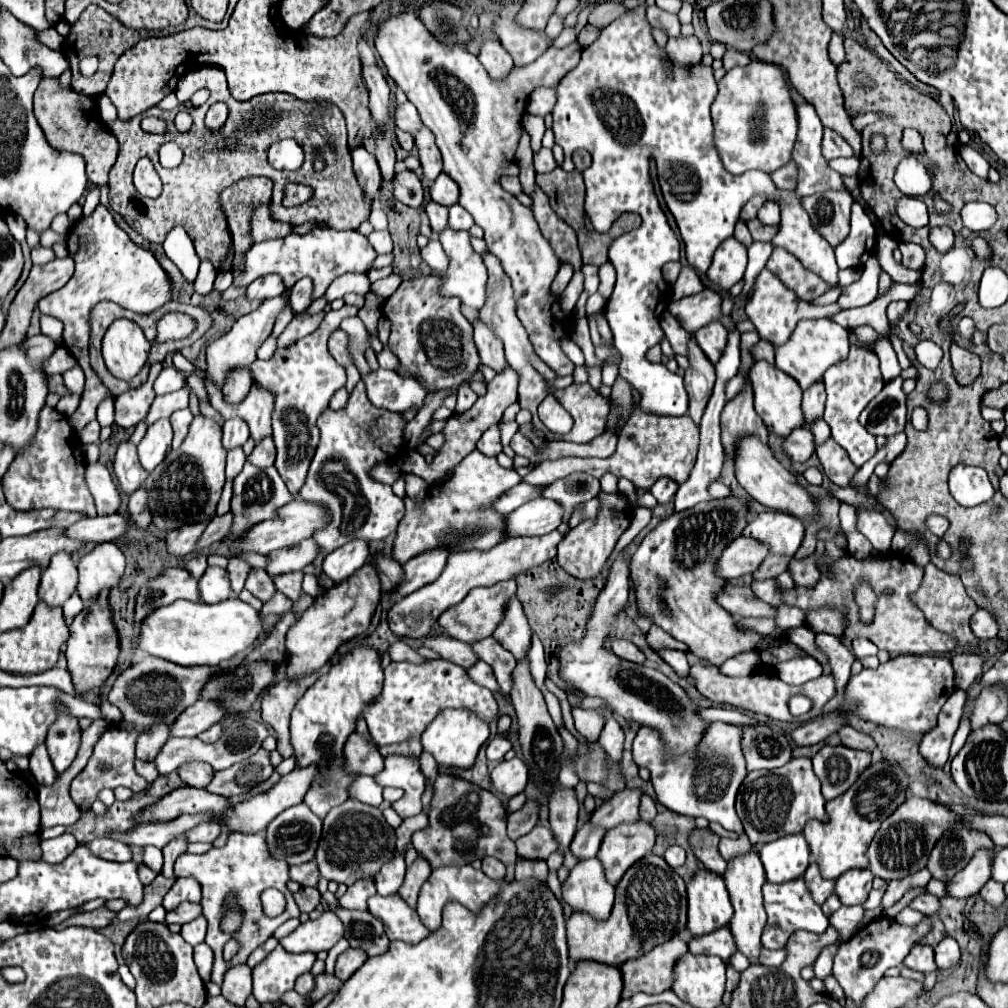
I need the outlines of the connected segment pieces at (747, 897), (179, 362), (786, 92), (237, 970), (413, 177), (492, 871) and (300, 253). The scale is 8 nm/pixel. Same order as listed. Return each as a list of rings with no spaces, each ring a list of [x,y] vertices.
[[[752,849],[746,855],[738,855],[738,857],[730,859],[726,873],[724,873],[724,881],[726,881],[730,901],[734,907],[730,929],[732,929],[732,935],[736,939],[736,947],[740,953],[744,953],[750,959],[750,963],[758,963],[758,955],[762,949],[760,935],[762,935],[764,925],[766,925],[766,911],[762,905],[762,885],[766,883],[766,873],[764,873],[762,861],[758,857],[758,851]]]
[[[180,351],[174,353],[174,367],[180,369],[180,371],[188,371],[188,373],[196,373],[196,371],[200,371],[194,363],[190,363],[186,357],[182,357]]]
[[[752,59],[746,67],[730,69],[718,81],[718,95],[712,103],[712,121],[714,121],[714,137],[716,149],[724,167],[734,173],[742,175],[750,169],[760,169],[764,173],[774,173],[776,169],[784,167],[792,159],[792,145],[796,143],[796,103],[792,99],[792,91],[784,79],[780,67],[772,63],[764,63],[760,59]]]
[[[246,963],[230,967],[224,973],[222,995],[234,1005],[244,1005],[246,997],[250,993],[252,993],[252,971],[250,971],[250,967]]]
[[[410,169],[398,171],[392,179],[392,193],[398,201],[402,201],[408,207],[420,207],[424,201],[424,191],[418,175]]]
[[[484,857],[482,871],[484,871],[484,875],[488,875],[494,881],[502,881],[506,875],[506,865],[502,861],[498,861],[496,857]]]
[[[314,227],[306,235],[290,233],[284,239],[254,243],[250,247],[250,251],[244,255],[244,269],[234,271],[234,285],[246,287],[256,277],[262,277],[268,273],[278,273],[285,286],[290,289],[296,281],[303,277],[310,277],[314,281],[312,299],[318,299],[320,295],[326,293],[328,285],[336,277],[350,273],[350,271],[368,273],[374,259],[376,259],[376,251],[370,245],[366,235],[362,235],[358,231],[336,231],[336,229],[328,229],[328,227]]]

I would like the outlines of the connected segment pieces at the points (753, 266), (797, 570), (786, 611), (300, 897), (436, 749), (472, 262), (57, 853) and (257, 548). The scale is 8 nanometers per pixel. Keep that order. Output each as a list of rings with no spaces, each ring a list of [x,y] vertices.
[[[752,243],[752,247],[748,247],[748,267],[746,267],[746,273],[744,273],[744,291],[742,291],[742,297],[746,299],[748,297],[748,291],[756,279],[756,275],[760,273],[760,269],[764,269],[768,257],[772,253],[772,245],[770,243]]]
[[[812,555],[812,557],[806,557],[806,559],[802,559],[802,561],[792,559],[790,565],[788,565],[788,571],[792,573],[794,583],[796,583],[798,587],[812,587],[812,585],[816,585],[818,579],[820,579],[820,567],[818,567],[814,555]]]
[[[778,605],[776,609],[780,609],[780,619],[776,619],[778,627],[802,627],[802,625],[806,625],[806,615],[802,609],[790,607],[790,605]]]
[[[302,887],[298,893],[294,893],[294,901],[300,911],[310,913],[320,903],[320,891],[316,887]]]
[[[444,709],[444,713],[438,713],[438,717],[424,729],[422,733],[422,747],[434,755],[436,763],[440,767],[458,767],[468,769],[474,765],[478,749],[484,745],[484,741],[490,737],[488,725],[476,717],[470,709]]]
[[[446,227],[444,233],[438,235],[438,241],[442,241],[442,247],[444,247],[446,255],[450,257],[448,271],[442,277],[444,283],[442,283],[440,293],[444,293],[444,297],[458,297],[464,305],[478,311],[486,301],[486,265],[482,263],[482,257],[478,253],[474,253],[474,249],[470,247],[470,233],[454,231],[454,229]]]
[[[64,833],[60,837],[42,841],[40,847],[42,847],[42,859],[46,863],[60,863],[78,847],[78,841],[74,839],[74,835]]]
[[[304,499],[290,501],[288,505],[284,505],[284,509],[278,509],[278,513],[280,513],[280,517],[276,517],[276,521],[262,521],[260,525],[252,525],[254,529],[248,531],[248,541],[244,541],[244,549],[240,549],[240,553],[268,555],[276,549],[292,547],[292,545],[312,537],[316,529],[322,529],[330,521],[330,515],[324,509],[324,505],[310,503],[310,501],[304,501]]]

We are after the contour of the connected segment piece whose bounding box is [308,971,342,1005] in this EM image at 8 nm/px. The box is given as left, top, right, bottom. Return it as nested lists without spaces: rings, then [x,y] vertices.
[[[324,971],[314,977],[314,989],[308,993],[308,1001],[312,1001],[312,1005],[314,1005],[328,993],[336,993],[340,987],[342,987],[342,981],[336,975],[330,975]]]

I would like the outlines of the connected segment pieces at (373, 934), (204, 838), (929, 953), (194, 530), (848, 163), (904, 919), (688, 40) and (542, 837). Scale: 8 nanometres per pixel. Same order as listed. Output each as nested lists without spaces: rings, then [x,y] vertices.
[[[336,909],[336,915],[342,919],[344,927],[346,927],[346,939],[350,943],[350,947],[360,947],[368,953],[368,957],[374,955],[382,955],[388,945],[390,939],[384,933],[382,923],[372,917],[368,911],[350,911],[350,909]]]
[[[202,823],[202,825],[196,825],[194,829],[190,829],[186,833],[186,841],[188,843],[194,843],[194,841],[212,843],[218,835],[220,835],[220,825],[216,825],[216,823]]]
[[[914,945],[904,959],[904,967],[920,971],[920,973],[936,971],[938,967],[934,963],[934,949],[930,945]]]
[[[200,521],[196,525],[184,525],[180,529],[174,529],[168,533],[166,537],[166,545],[168,545],[168,553],[170,555],[178,555],[178,557],[184,557],[188,553],[194,551],[200,535],[204,533],[208,521]]]
[[[840,157],[840,159],[832,159],[832,161],[830,161],[830,167],[832,167],[832,169],[836,169],[840,175],[848,175],[848,177],[856,177],[858,165],[860,165],[860,163],[858,163],[856,157],[848,157],[848,159]]]
[[[906,907],[906,909],[896,917],[896,921],[900,921],[902,925],[916,925],[916,923],[922,921],[922,913],[920,913],[920,911],[914,911],[914,909],[910,909],[910,907]]]
[[[694,35],[692,37],[676,37],[676,39],[670,37],[666,43],[666,51],[672,59],[676,59],[678,63],[684,63],[684,65],[688,65],[688,61],[692,65],[694,61],[698,63],[702,59],[702,45]]]
[[[536,825],[528,835],[516,841],[518,855],[526,859],[548,859],[550,853],[558,851],[558,841],[552,837],[552,831]]]

